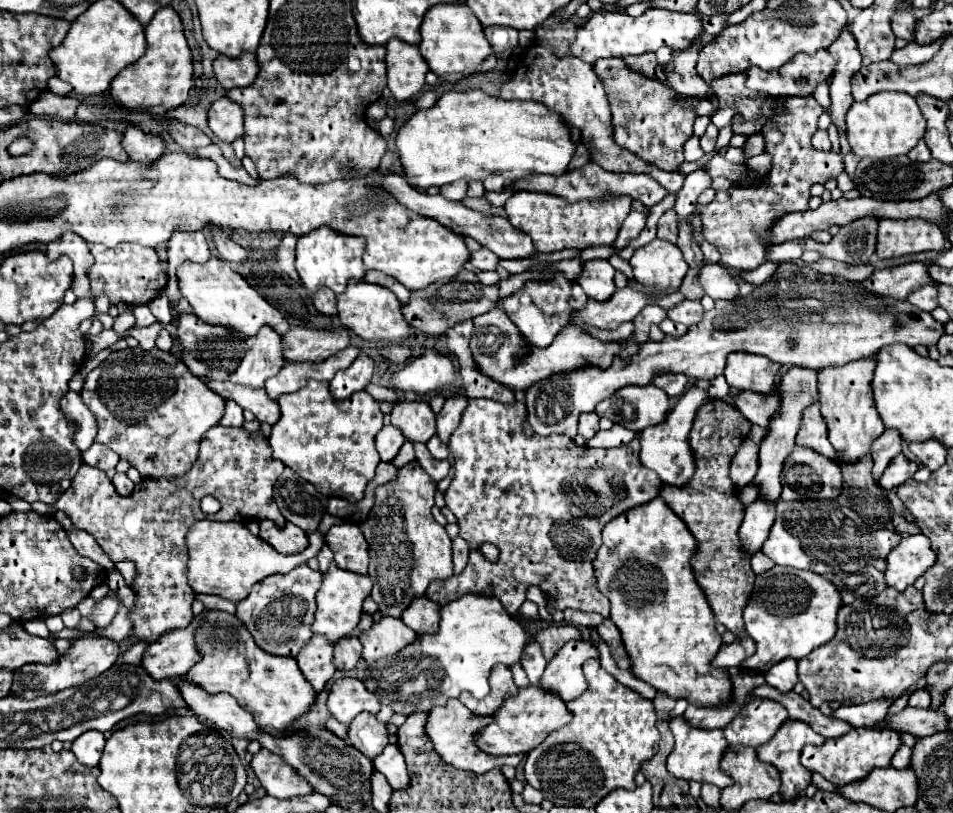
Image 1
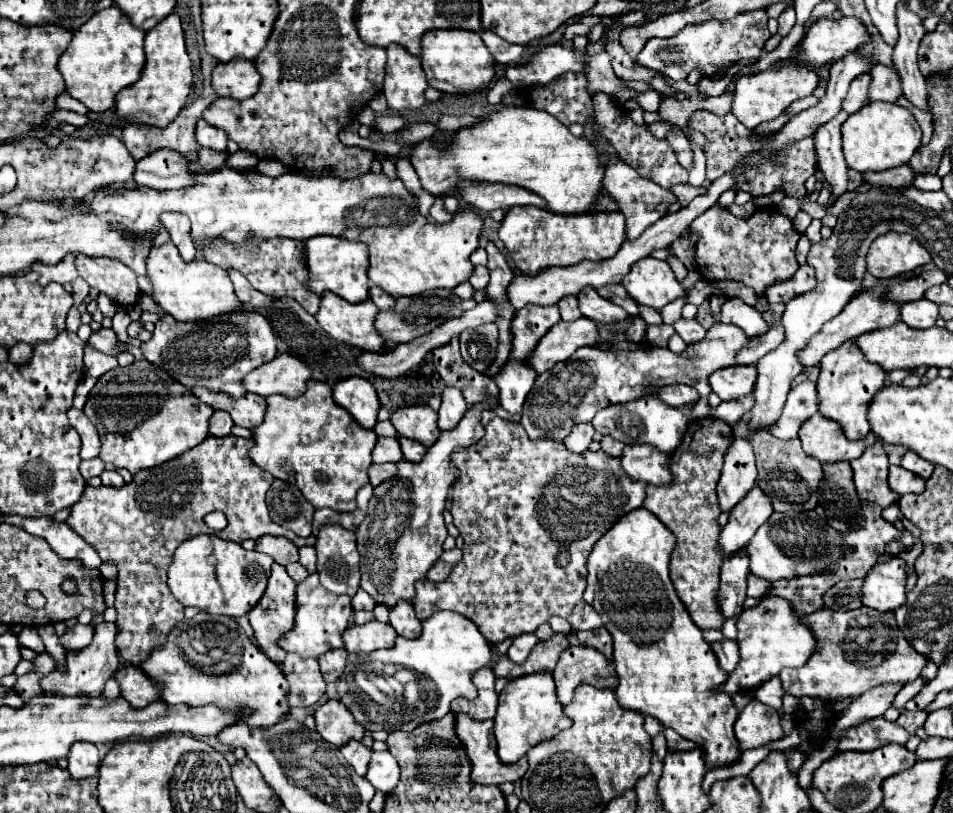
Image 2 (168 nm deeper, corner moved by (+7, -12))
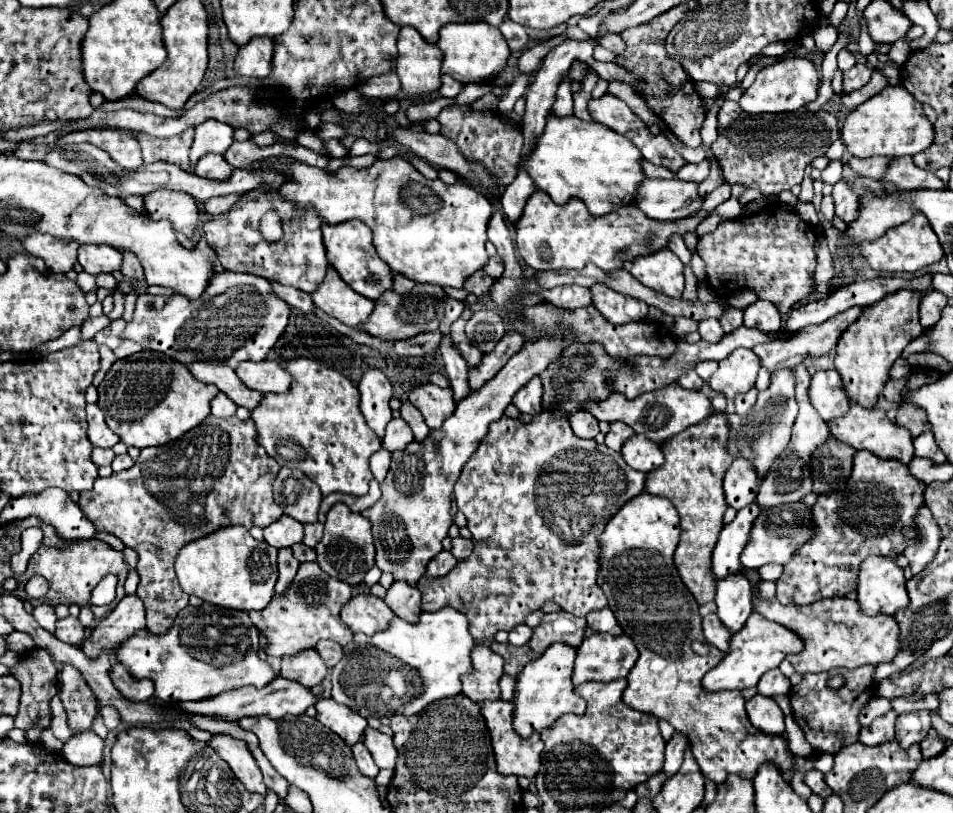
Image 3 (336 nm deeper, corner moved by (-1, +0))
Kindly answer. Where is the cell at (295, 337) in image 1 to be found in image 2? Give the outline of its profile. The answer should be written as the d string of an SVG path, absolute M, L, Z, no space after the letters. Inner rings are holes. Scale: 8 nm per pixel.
M281 353L275 359L251 371L243 379L243 383L249 393L259 393L263 397L269 397L275 393L281 393L287 397L299 397L305 393L311 373L313 369L305 361L289 353Z

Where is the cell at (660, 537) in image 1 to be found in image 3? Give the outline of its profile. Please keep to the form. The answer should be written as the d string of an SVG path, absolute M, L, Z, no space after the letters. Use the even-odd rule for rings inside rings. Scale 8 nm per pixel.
M643 491L631 501L627 501L623 509L617 511L617 515L607 523L605 531L599 537L601 553L599 553L597 585L605 591L609 609L615 613L621 629L635 641L641 653L635 667L627 675L629 685L623 693L623 701L641 713L653 715L657 719L665 719L667 723L675 727L675 731L683 733L689 739L689 747L701 767L701 773L715 785L725 783L731 773L745 779L753 779L757 769L763 763L777 765L783 779L791 783L795 769L793 769L793 755L789 751L787 739L783 735L765 735L759 729L755 729L745 713L745 699L741 697L739 691L707 693L705 689L701 689L703 675L723 659L723 653L719 653L719 649L715 649L713 645L709 645L707 655L697 655L693 651L693 641L701 641L701 643L705 641L703 641L703 631L701 631L701 615L697 613L699 605L695 603L687 587L681 585L679 575L675 573L675 567L673 567L673 551L679 543L679 533L681 533L679 517L671 501ZM621 593L629 595L629 597L623 595L623 599L631 599L633 603L641 601L643 605L633 607L631 603L627 603L621 607L619 605Z

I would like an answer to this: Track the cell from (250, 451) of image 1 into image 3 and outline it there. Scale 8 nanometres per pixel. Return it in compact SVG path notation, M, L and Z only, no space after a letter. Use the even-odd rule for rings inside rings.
M209 415L201 425L179 437L179 441L171 441L161 447L145 449L145 479L143 469L135 463L131 469L113 473L111 477L99 477L95 487L87 493L81 493L79 509L99 531L113 533L127 547L139 553L137 571L141 575L141 583L137 587L137 595L145 603L147 611L147 629L151 633L165 633L173 619L181 609L187 607L189 595L179 589L175 577L175 557L177 553L191 541L207 537L223 527L241 525L245 529L251 527L267 527L279 519L281 509L273 501L273 481L279 473L279 463L267 455L267 451L257 443L255 425L251 419L239 421L237 417L213 417Z

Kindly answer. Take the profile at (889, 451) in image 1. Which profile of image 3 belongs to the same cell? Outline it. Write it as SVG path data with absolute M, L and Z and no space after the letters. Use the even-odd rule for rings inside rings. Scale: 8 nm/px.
M857 451L853 459L853 471L847 481L847 489L843 495L819 495L817 503L811 507L811 521L813 521L813 537L803 547L795 551L791 561L785 563L783 575L777 579L777 599L783 605L809 605L821 599L831 597L845 597L849 591L855 589L855 573L859 573L859 565L867 555L883 555L889 559L895 559L901 555L909 545L917 545L919 537L907 539L903 537L901 529L911 527L917 529L915 515L919 507L923 507L923 491L925 483L915 479L909 473L909 467L901 465L901 461L895 459L879 459L873 453Z

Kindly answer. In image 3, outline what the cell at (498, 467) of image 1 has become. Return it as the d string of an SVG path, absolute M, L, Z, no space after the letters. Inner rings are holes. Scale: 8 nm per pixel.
M559 409L539 413L527 425L517 421L517 419L509 419L509 417L501 417L501 419L493 421L489 425L489 433L479 443L479 449L475 451L475 455L465 463L465 467L461 471L461 477L455 483L455 503L457 503L459 511L467 517L467 529L473 533L475 549L469 555L469 559L459 561L457 567L449 575L441 577L441 579L431 579L431 577L421 577L419 579L417 589L423 595L421 611L439 611L441 607L453 607L455 611L459 611L459 613L463 613L467 617L469 633L475 637L475 641L481 641L481 639L493 637L501 629L503 631L511 631L515 625L523 623L525 617L531 611L539 609L545 601L557 603L563 611L567 611L567 613L571 613L575 617L585 617L589 611L603 609L607 605L607 597L601 591L601 587L597 587L597 581L595 581L597 567L599 567L599 543L597 543L597 539L603 533L607 521L617 513L617 509L623 507L623 503L627 503L631 497L639 495L643 491L643 487L645 487L645 473L631 469L623 461L621 453L615 453L615 451L607 449L605 445L597 447L595 439L581 439L581 437L577 437L571 431L571 427L569 427L569 417L563 411L559 411Z

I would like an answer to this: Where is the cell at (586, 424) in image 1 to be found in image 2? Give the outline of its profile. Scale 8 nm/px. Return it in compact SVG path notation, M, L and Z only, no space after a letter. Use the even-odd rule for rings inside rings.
M579 423L579 425L575 425L573 431L571 431L571 433L567 435L567 439L565 439L567 449L571 449L573 453L583 453L583 451L587 451L589 443L593 441L593 439L591 439L593 433L595 433L595 429L593 429L591 423Z

